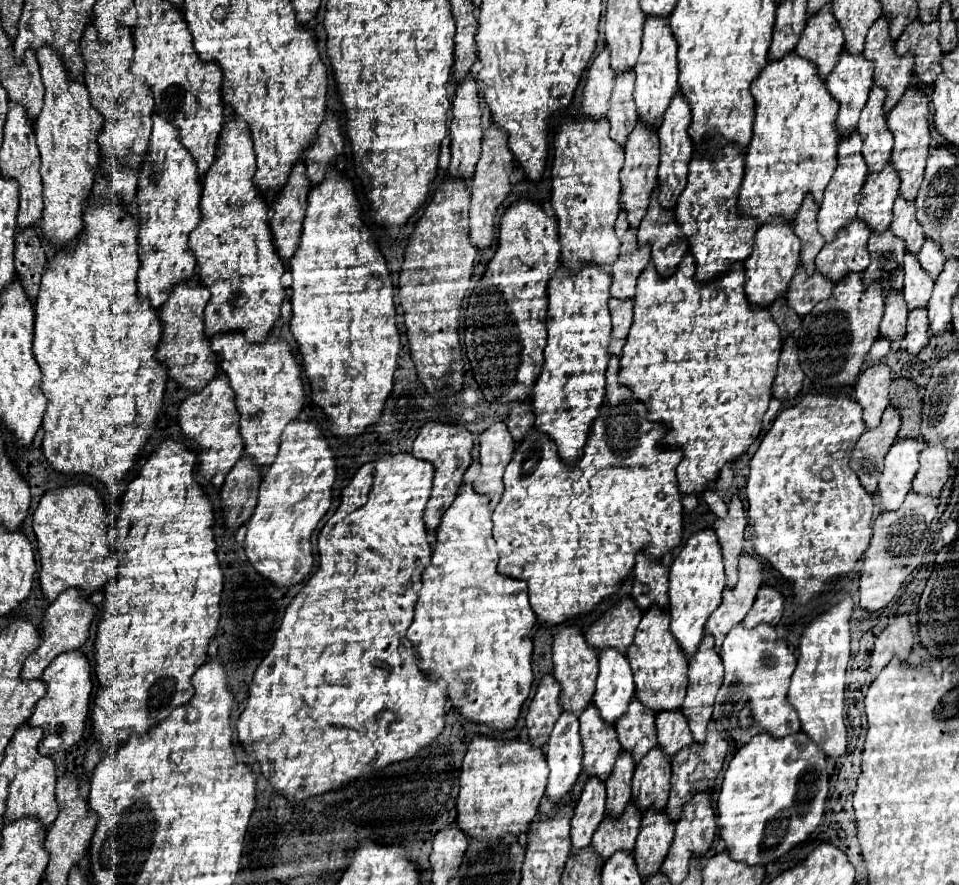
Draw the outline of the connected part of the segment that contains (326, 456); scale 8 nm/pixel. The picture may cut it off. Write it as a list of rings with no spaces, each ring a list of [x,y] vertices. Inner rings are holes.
[[[293,421],[283,431],[283,441],[273,465],[259,487],[259,503],[247,525],[245,553],[255,571],[277,587],[301,583],[313,569],[311,533],[331,507],[335,457],[315,421]]]

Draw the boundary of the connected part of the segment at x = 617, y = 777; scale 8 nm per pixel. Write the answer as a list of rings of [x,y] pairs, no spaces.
[[[621,753],[617,757],[615,769],[607,779],[607,813],[621,813],[631,799],[631,779],[633,779],[635,763],[629,753]]]

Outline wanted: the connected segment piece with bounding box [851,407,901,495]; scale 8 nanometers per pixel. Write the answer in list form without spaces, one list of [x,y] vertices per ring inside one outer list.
[[[887,407],[881,425],[865,431],[853,449],[851,469],[859,475],[859,481],[869,495],[877,493],[877,477],[883,469],[883,459],[887,449],[895,443],[899,427],[901,427],[899,411]]]

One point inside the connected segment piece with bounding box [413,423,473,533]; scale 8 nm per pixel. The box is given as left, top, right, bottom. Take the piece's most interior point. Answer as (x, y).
(448, 447)

